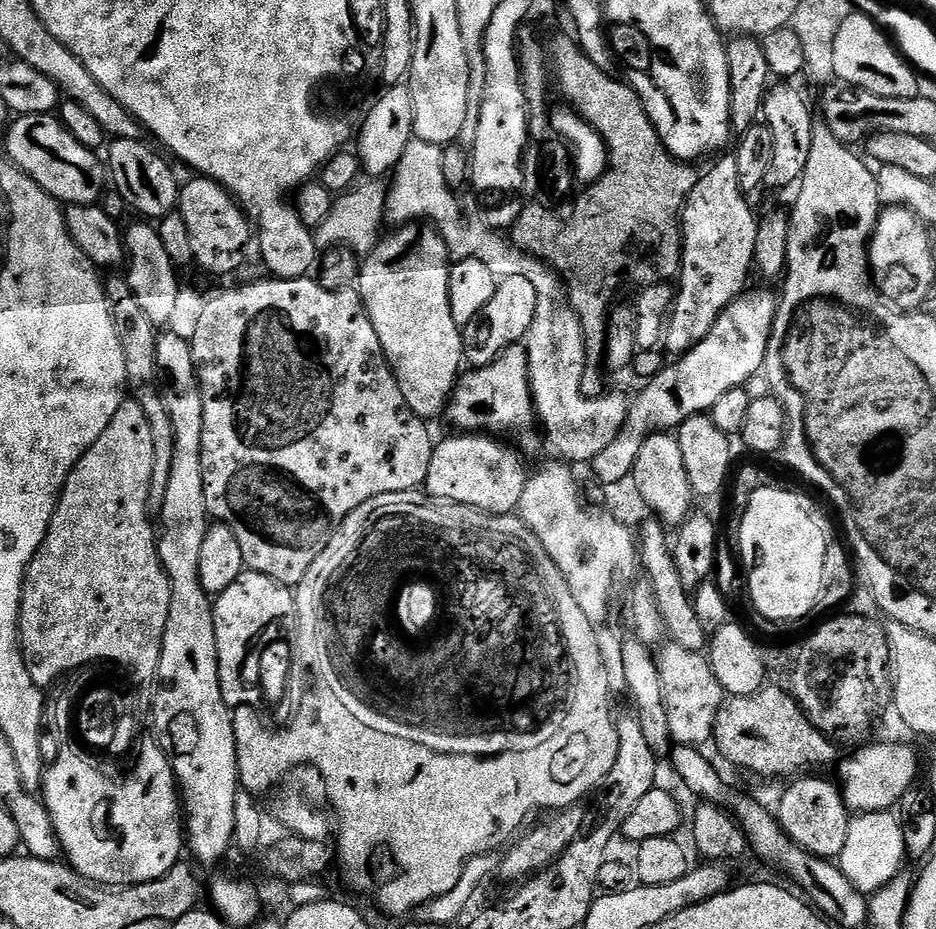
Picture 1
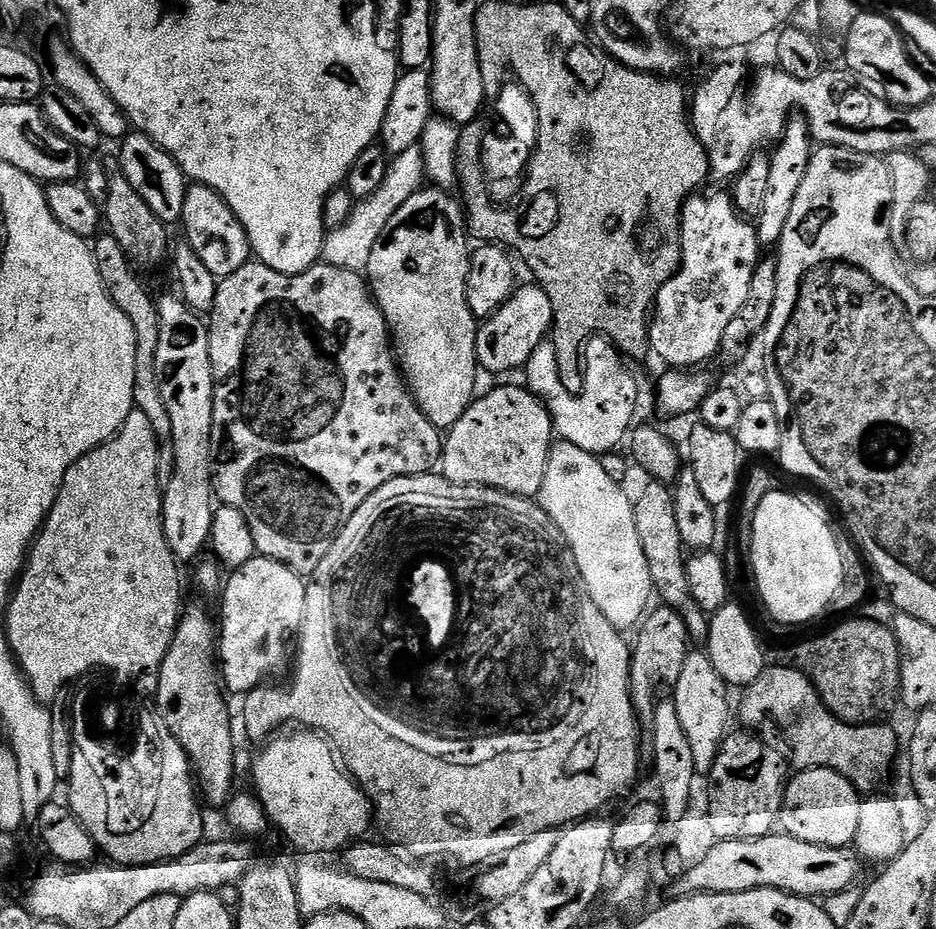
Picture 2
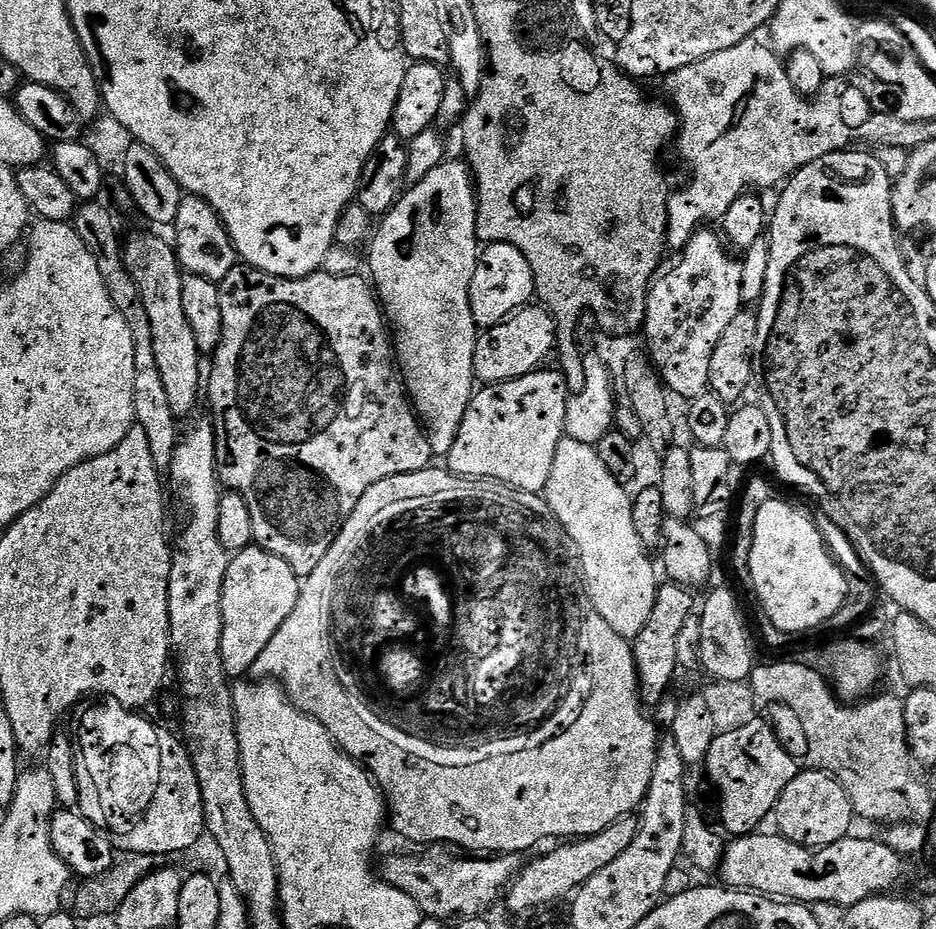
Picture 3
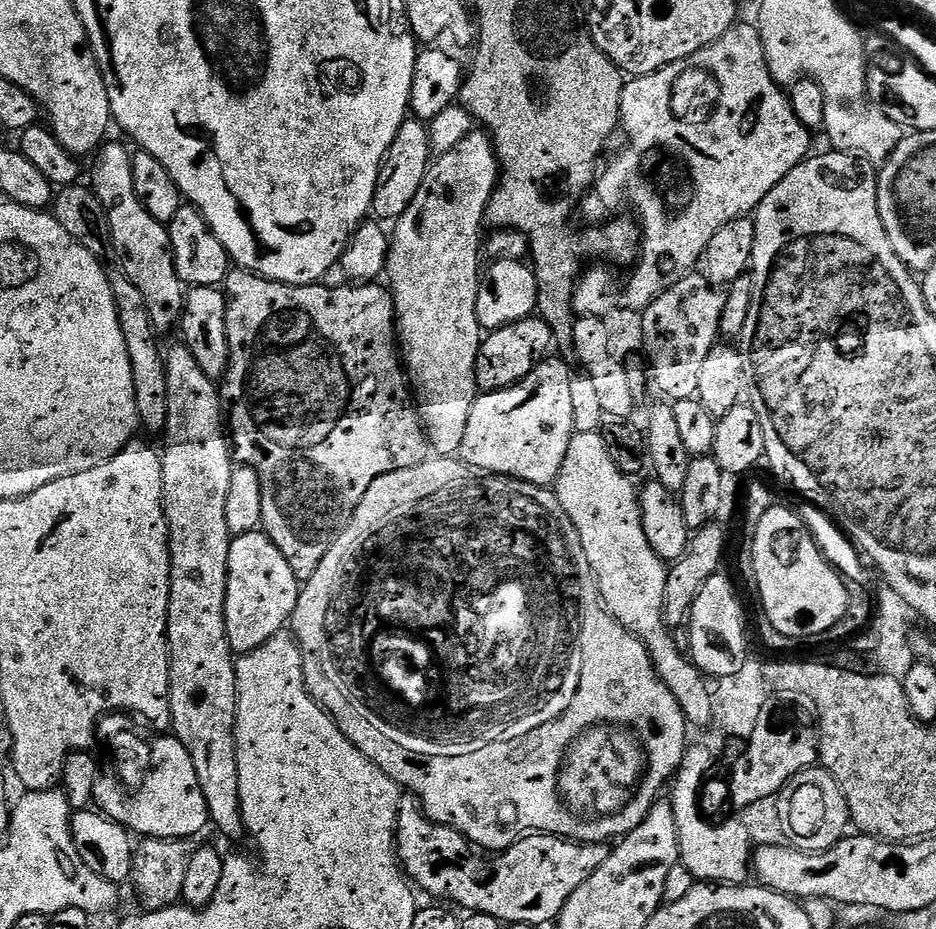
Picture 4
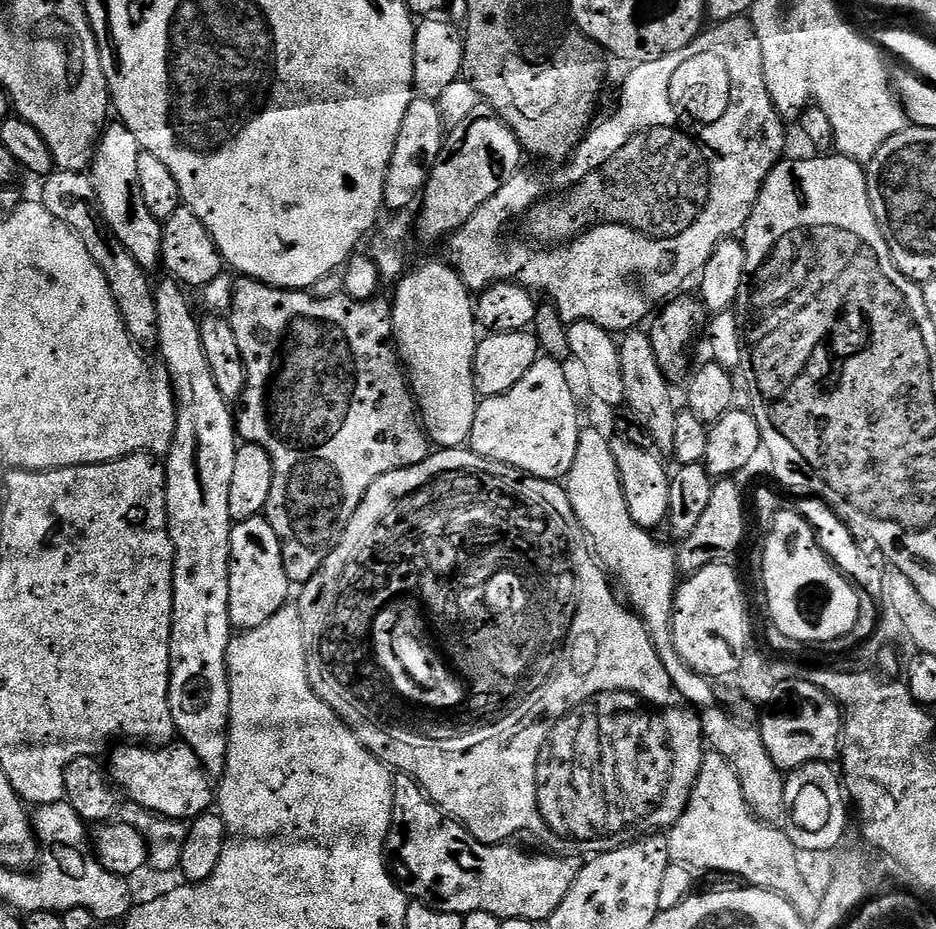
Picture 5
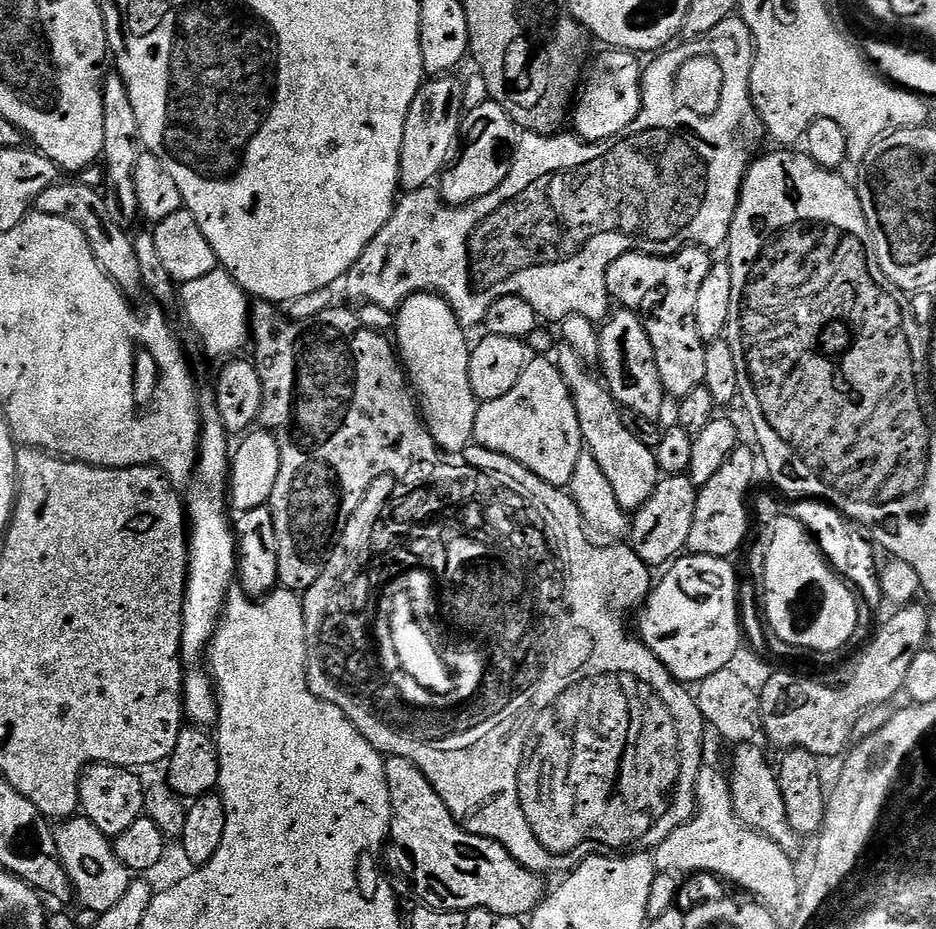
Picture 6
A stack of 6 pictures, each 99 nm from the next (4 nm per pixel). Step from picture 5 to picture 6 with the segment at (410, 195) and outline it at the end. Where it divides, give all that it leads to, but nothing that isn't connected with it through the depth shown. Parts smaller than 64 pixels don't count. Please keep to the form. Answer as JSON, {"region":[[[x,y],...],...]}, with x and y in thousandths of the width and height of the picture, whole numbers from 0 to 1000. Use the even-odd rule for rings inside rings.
{"region":[[[478,81],[458,85],[450,90],[442,110],[438,110],[438,123],[434,123],[434,140],[429,140],[427,171],[427,201],[432,207],[458,201],[480,180],[481,169],[491,151],[494,122],[497,119],[493,87],[483,85],[487,84]]]}

